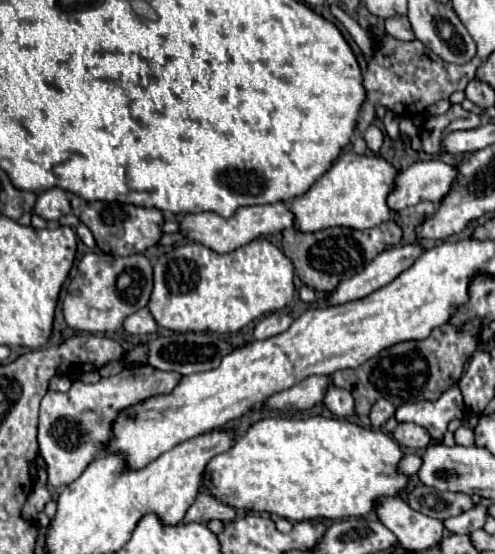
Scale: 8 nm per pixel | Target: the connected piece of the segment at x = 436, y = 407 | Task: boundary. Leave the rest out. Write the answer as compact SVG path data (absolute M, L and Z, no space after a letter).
M451 386L439 400L435 402L417 402L403 404L397 408L397 422L413 422L429 430L433 444L443 442L443 434L447 432L447 424L453 418L463 418L467 412L459 386Z

